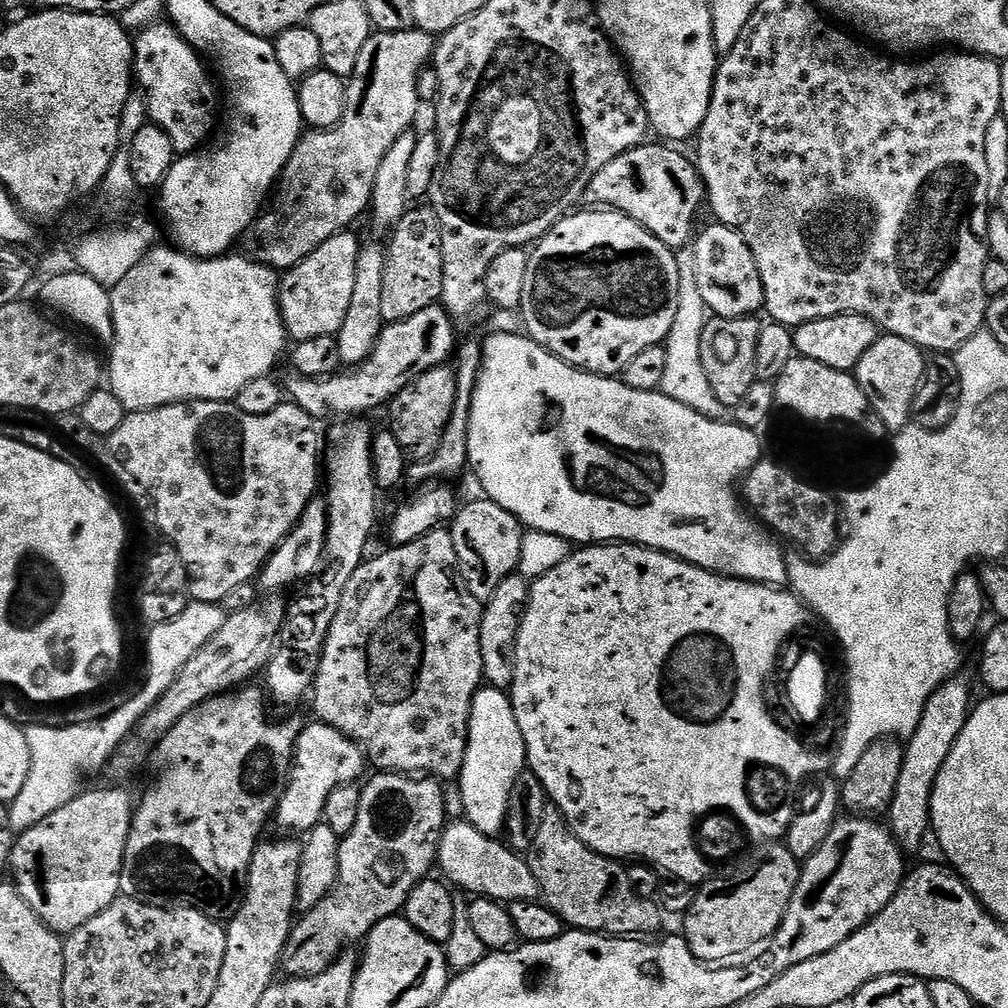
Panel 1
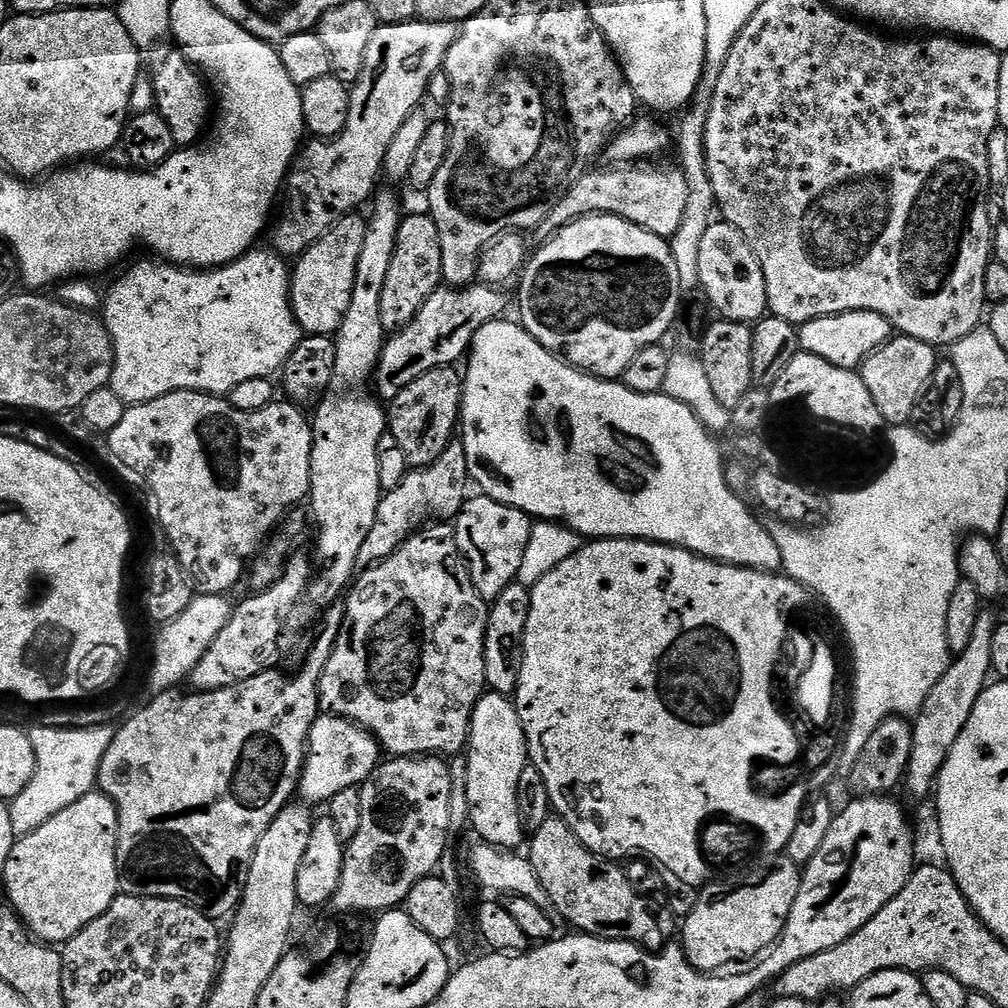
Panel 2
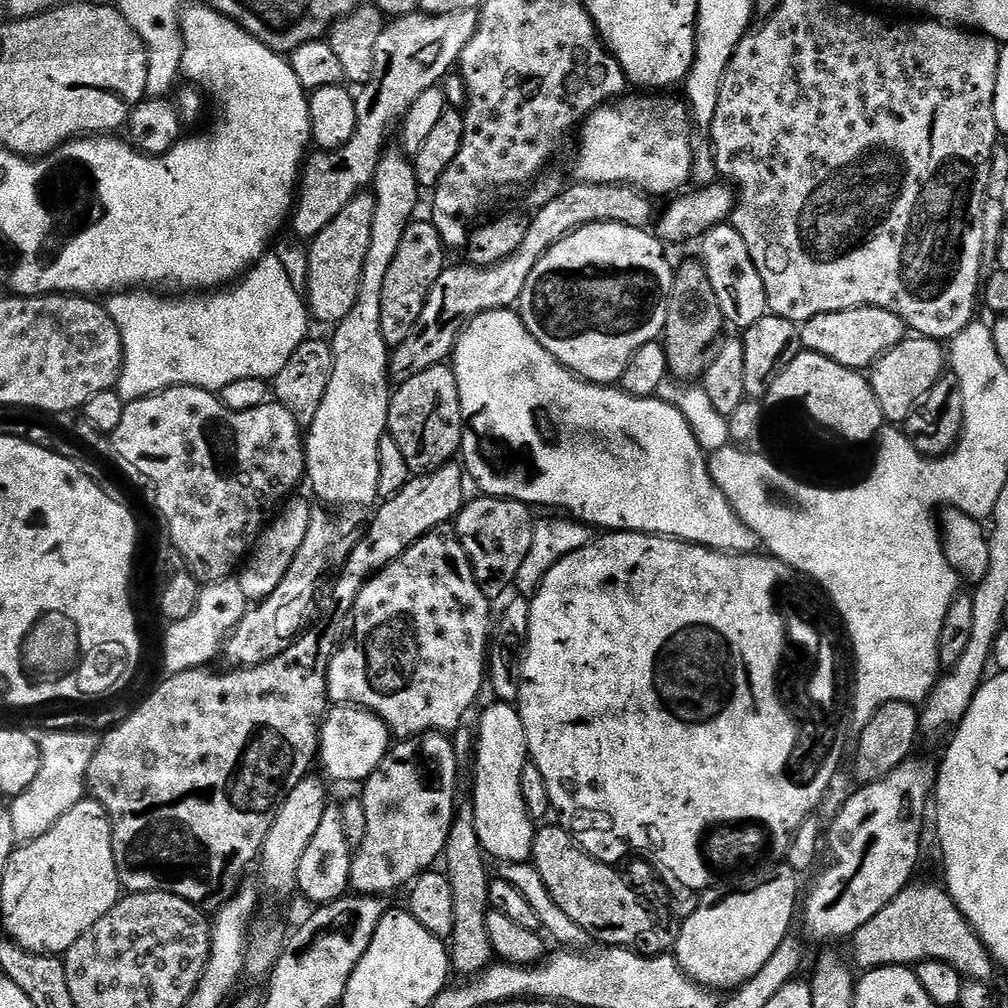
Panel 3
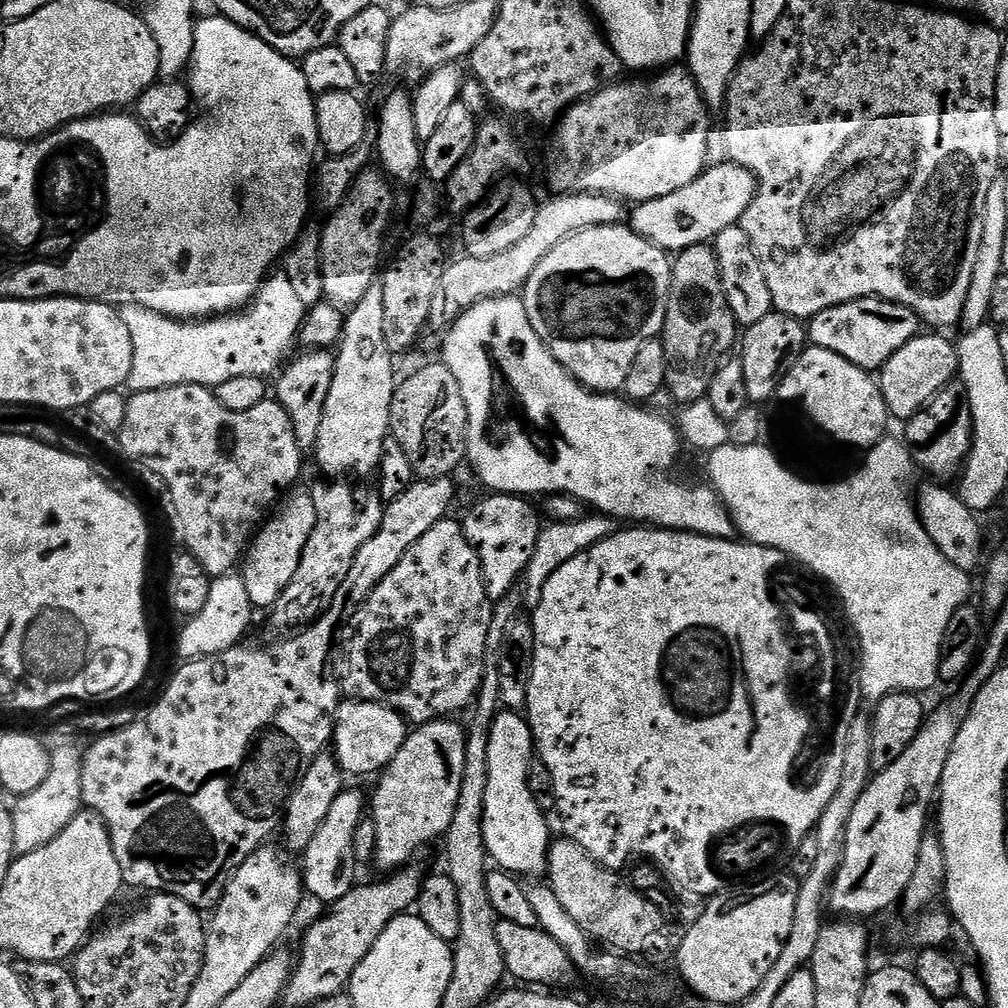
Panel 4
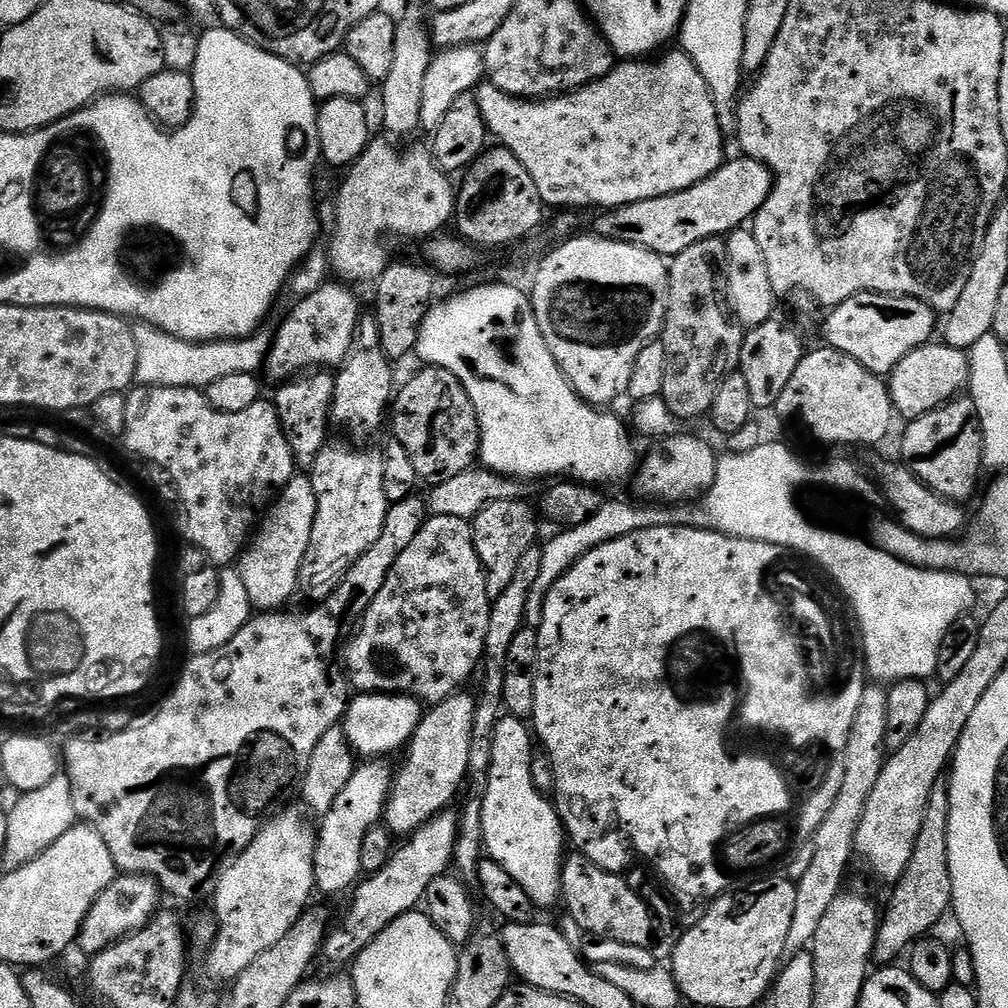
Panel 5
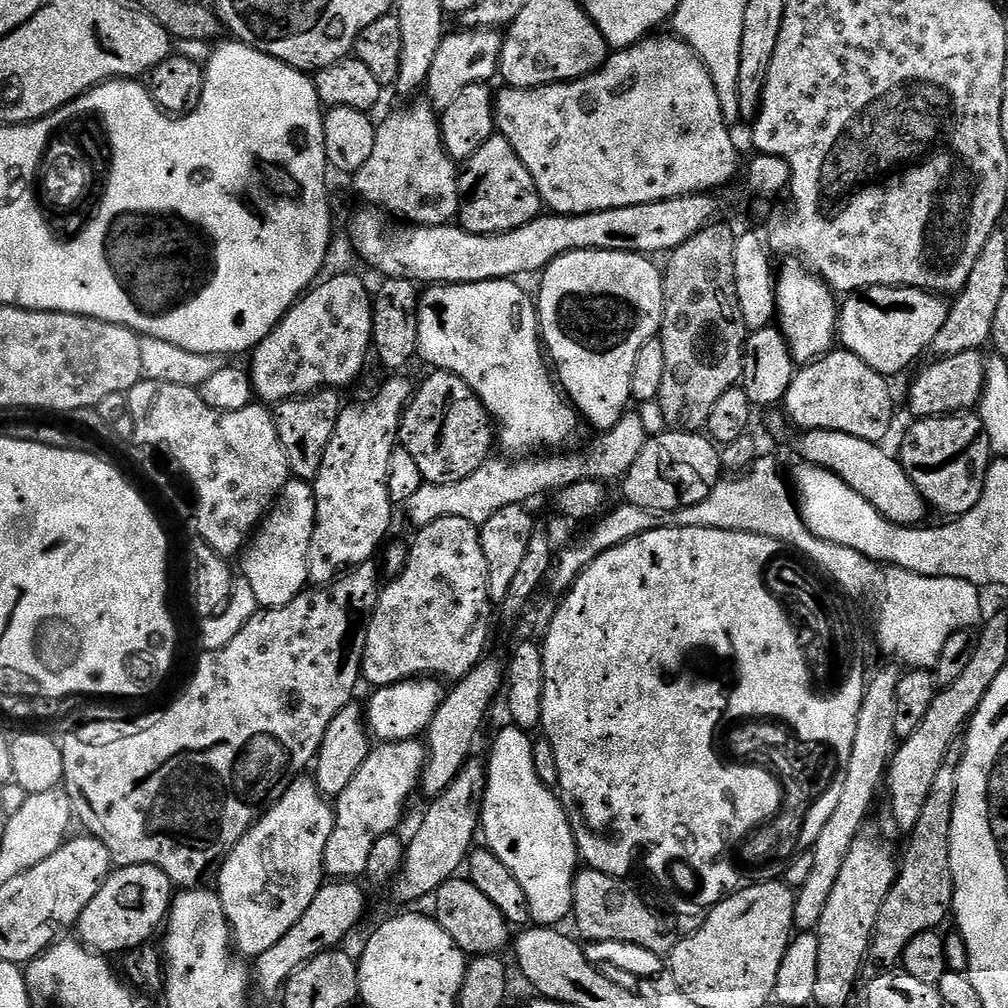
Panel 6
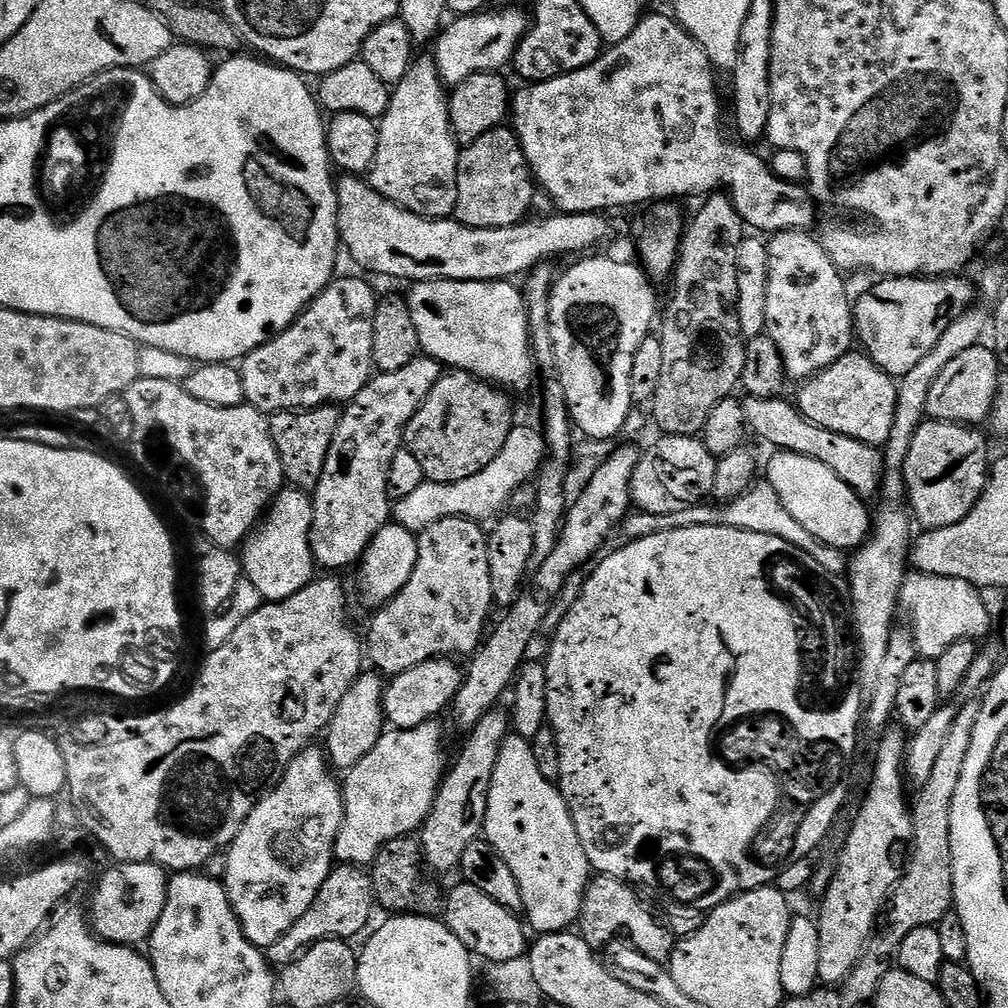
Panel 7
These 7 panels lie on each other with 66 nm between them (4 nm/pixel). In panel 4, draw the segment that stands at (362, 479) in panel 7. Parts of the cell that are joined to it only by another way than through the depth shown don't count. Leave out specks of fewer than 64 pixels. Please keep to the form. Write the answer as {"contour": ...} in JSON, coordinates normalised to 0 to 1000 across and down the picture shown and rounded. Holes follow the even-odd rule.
{"contour":[[[349,478],[321,479],[325,480],[309,481],[314,517],[311,528],[306,532],[303,545],[300,546],[298,561],[292,565],[291,573],[268,603],[270,619],[278,629],[285,628],[282,627],[285,623],[294,625],[314,614],[314,604],[333,590],[345,571],[353,547],[367,538],[367,534],[371,534],[379,518],[381,500],[376,487],[352,484],[349,481],[352,479]]]}

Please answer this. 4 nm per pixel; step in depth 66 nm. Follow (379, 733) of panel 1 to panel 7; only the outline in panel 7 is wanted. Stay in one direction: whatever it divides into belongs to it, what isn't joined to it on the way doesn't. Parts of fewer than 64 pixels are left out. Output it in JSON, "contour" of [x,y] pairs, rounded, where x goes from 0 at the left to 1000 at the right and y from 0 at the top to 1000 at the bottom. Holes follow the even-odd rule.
{"contour":[[[438,514],[438,518],[431,518],[431,522],[416,529],[413,538],[415,558],[411,558],[411,569],[407,569],[407,577],[403,577],[403,581],[395,585],[390,595],[372,604],[373,612],[365,623],[363,655],[364,658],[366,655],[370,659],[366,660],[374,668],[388,673],[424,655],[467,652],[476,642],[478,632],[485,622],[484,610],[487,609],[488,603],[490,604],[484,534],[481,525],[476,524],[479,523],[470,516]]]}

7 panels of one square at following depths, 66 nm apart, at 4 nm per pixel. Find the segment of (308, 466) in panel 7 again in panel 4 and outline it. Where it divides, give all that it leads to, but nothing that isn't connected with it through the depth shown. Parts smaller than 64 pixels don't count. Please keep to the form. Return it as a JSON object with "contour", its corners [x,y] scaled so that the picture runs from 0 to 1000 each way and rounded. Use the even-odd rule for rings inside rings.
{"contour":[[[312,345],[299,350],[299,353],[291,352],[273,374],[275,377],[274,381],[272,377],[272,396],[284,407],[288,423],[292,423],[292,435],[296,435],[299,449],[306,450],[313,445],[315,438],[315,426],[319,423],[319,407],[323,407],[327,379],[331,379],[333,355],[323,345]]]}

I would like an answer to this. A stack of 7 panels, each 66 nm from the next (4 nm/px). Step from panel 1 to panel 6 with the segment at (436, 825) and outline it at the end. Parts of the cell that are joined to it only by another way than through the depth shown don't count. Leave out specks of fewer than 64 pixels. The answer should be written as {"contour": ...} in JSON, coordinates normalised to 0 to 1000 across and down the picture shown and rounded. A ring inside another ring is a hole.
{"contour":[[[487,653],[473,657],[470,665],[464,671],[451,676],[446,686],[441,689],[437,702],[431,708],[423,727],[423,753],[421,767],[417,770],[416,781],[421,782],[425,792],[432,792],[444,783],[446,776],[454,772],[458,760],[469,749],[468,741],[472,738],[472,729],[492,694],[492,689],[497,689],[502,679],[502,663]]]}

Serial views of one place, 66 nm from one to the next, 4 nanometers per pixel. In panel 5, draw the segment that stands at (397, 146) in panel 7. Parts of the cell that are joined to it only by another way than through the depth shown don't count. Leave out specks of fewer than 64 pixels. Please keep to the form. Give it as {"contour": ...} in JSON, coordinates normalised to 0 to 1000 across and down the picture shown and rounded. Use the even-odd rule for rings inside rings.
{"contour":[[[366,138],[364,149],[344,168],[345,176],[333,194],[333,223],[325,242],[325,258],[338,274],[334,275],[349,284],[356,278],[372,279],[385,267],[389,234],[424,239],[439,231],[452,212],[453,188],[444,180],[445,172],[429,160],[428,150],[421,146],[396,151],[388,138],[380,138]]]}

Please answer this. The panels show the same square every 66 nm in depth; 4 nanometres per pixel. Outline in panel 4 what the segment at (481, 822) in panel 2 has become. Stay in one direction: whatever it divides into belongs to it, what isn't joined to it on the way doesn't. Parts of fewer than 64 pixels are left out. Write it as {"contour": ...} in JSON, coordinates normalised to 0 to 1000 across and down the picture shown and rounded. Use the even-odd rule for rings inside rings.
{"contour":[[[500,704],[488,715],[486,724],[486,744],[484,756],[486,766],[482,772],[482,804],[480,805],[480,834],[485,850],[492,853],[497,862],[516,871],[536,871],[544,864],[544,813],[541,803],[534,800],[530,788],[526,788],[524,779],[524,761],[530,753],[530,735],[528,722],[515,705]]]}

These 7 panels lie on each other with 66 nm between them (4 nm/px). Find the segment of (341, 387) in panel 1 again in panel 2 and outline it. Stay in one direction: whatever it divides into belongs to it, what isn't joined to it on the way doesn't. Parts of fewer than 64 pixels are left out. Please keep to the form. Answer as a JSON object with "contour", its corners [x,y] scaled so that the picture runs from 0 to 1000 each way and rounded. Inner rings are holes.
{"contour":[[[469,280],[460,285],[438,284],[415,308],[415,312],[402,325],[386,332],[373,361],[371,370],[372,392],[387,399],[399,386],[407,383],[419,371],[432,365],[452,363],[461,356],[468,344],[468,336],[488,317],[495,317],[504,306],[504,294],[492,284]]]}

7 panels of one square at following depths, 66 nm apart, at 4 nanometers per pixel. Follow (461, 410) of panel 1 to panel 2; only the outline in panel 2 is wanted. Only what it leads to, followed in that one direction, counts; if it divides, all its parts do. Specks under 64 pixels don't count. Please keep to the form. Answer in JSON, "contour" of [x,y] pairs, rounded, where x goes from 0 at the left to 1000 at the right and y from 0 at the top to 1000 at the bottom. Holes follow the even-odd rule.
{"contour":[[[450,435],[422,464],[409,464],[403,474],[391,486],[380,489],[375,498],[375,510],[371,510],[371,522],[355,546],[355,561],[358,564],[368,563],[391,550],[405,537],[410,528],[422,523],[423,518],[432,514],[437,518],[447,517],[457,506],[465,491],[464,459],[462,446],[455,436]],[[464,488],[464,489],[463,489]],[[428,512],[433,512],[429,513]],[[426,515],[426,516],[425,516]]]}

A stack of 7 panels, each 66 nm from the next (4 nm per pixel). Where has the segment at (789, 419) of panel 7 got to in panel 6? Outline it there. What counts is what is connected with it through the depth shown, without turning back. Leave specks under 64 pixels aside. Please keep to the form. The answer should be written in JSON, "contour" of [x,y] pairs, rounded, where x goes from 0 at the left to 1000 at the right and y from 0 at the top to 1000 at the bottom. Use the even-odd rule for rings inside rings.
{"contour":[[[823,427],[798,429],[790,440],[790,448],[799,461],[808,464],[818,464],[826,468],[843,486],[851,486],[867,506],[871,506],[880,516],[898,522],[913,522],[918,519],[917,511],[923,505],[913,493],[913,487],[903,478],[899,466],[888,451],[885,452],[877,442],[859,438],[859,435],[847,435],[847,431],[835,431]]]}

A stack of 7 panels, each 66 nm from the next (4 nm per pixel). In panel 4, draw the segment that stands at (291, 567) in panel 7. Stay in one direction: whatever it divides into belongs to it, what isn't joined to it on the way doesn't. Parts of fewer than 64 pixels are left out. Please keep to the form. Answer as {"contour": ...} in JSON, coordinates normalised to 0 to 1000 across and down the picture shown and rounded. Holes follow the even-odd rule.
{"contour":[[[298,482],[287,485],[274,498],[269,510],[251,533],[238,563],[238,570],[244,578],[251,602],[264,605],[274,598],[280,585],[291,573],[292,565],[298,561],[300,546],[303,545],[313,517],[312,496],[307,485],[300,486]]]}

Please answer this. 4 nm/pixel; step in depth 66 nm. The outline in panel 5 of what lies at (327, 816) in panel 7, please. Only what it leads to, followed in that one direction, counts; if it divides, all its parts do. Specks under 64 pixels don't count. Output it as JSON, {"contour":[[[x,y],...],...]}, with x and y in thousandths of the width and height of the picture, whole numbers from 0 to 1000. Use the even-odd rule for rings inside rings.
{"contour":[[[275,805],[259,820],[258,826],[252,831],[252,835],[248,835],[244,844],[233,850],[217,866],[216,883],[212,890],[214,929],[205,945],[207,946],[206,968],[210,972],[223,972],[223,974],[234,972],[240,966],[240,962],[244,962],[244,958],[248,958],[248,954],[252,954],[252,950],[260,946],[260,942],[268,942],[273,937],[280,935],[280,931],[284,931],[292,915],[296,915],[299,909],[303,908],[305,901],[302,900],[305,899],[306,892],[309,891],[313,881],[312,847],[313,846],[314,822],[311,818],[309,821],[302,814],[301,805],[298,805],[299,807],[277,806]]]}

